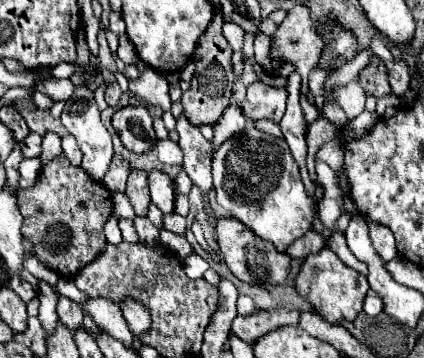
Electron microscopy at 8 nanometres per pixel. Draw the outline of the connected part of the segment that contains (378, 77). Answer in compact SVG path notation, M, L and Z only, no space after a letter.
M372 56L370 64L360 70L358 82L366 90L366 94L376 96L376 98L382 98L382 96L386 96L386 94L392 92L390 84L388 84L386 66L382 64L382 60L378 56Z

